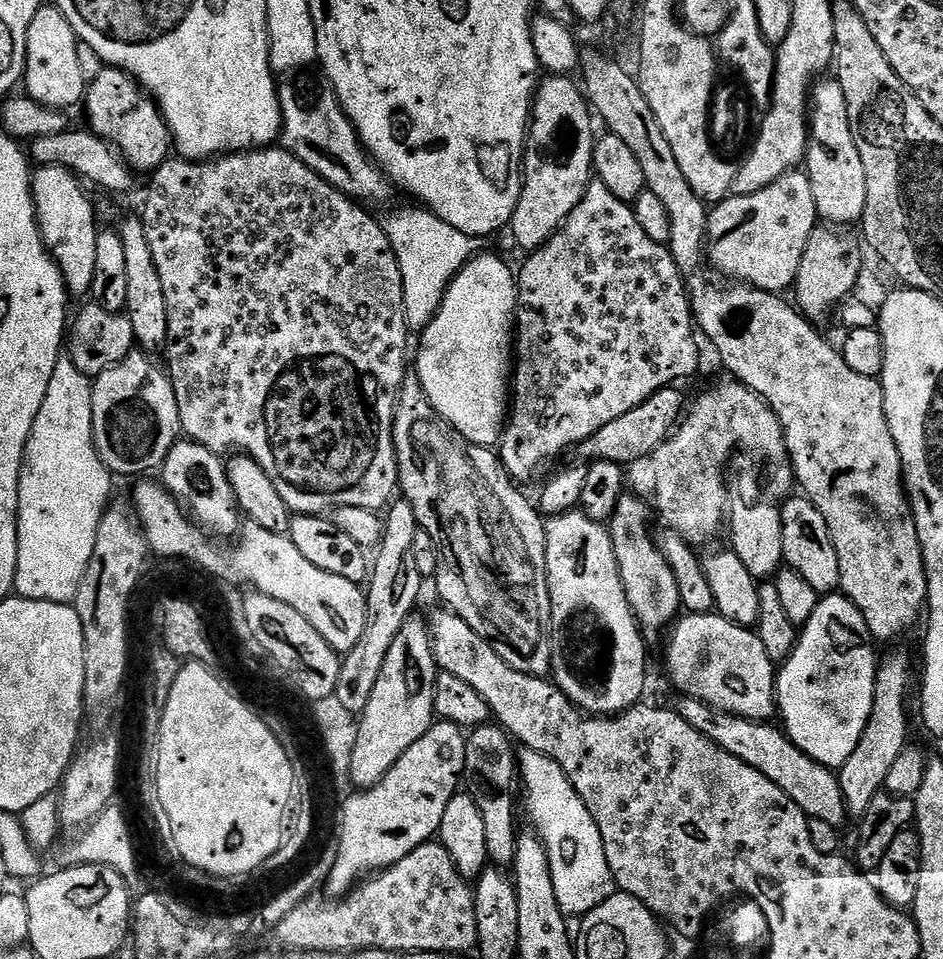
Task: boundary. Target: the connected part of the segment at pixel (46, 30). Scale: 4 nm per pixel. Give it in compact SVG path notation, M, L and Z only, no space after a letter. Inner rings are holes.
M48 2L34 14L30 30L26 34L26 66L22 81L27 95L47 108L69 110L81 103L86 91L86 81L78 63L78 46L76 31L66 22L66 14L56 8L55 3Z

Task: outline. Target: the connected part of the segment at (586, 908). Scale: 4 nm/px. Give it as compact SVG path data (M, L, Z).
M524 748L518 756L518 776L522 781L523 807L524 804L528 807L531 827L546 846L550 858L550 878L554 878L558 906L565 917L583 918L618 892L610 862L606 862L602 834L598 834L598 826L590 810L586 810L586 802L578 798L578 790L574 790L570 778L566 778L556 760Z

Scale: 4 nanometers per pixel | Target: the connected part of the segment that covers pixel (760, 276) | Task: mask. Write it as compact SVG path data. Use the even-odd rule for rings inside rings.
M789 170L784 173L782 178L778 178L770 186L766 186L762 190L758 190L754 194L746 194L745 196L729 196L727 200L715 205L707 213L706 216L706 260L710 265L713 264L717 268L721 277L727 278L733 282L739 282L744 286L751 286L753 288L761 288L764 292L769 294L780 294L785 290L783 288L791 289L796 282L796 275L798 274L798 262L802 262L802 250L806 250L806 242L810 242L810 234L818 227L818 217L816 215L816 203L814 202L814 190L810 186L807 175L800 170Z

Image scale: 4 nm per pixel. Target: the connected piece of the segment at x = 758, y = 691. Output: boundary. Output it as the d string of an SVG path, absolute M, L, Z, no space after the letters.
M684 614L675 621L671 632L668 676L680 694L695 696L720 712L747 720L768 722L777 715L777 669L753 629L738 626L719 614Z

